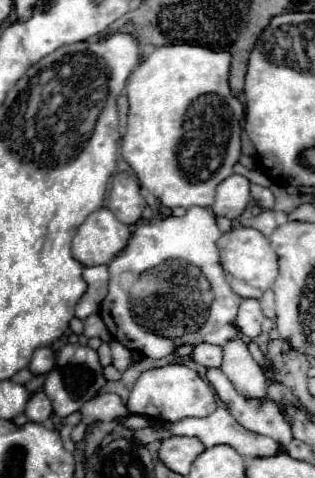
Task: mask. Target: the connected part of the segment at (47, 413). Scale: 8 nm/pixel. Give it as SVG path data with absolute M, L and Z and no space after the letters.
M37 391L29 403L27 403L27 409L25 409L25 415L35 421L35 423L45 423L49 417L51 417L53 409L51 409L51 401L47 399L47 395L43 391Z

